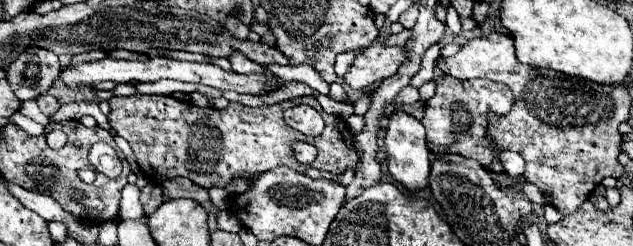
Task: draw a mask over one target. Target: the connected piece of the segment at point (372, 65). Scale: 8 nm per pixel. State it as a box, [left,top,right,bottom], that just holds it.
[344,43,404,91]

